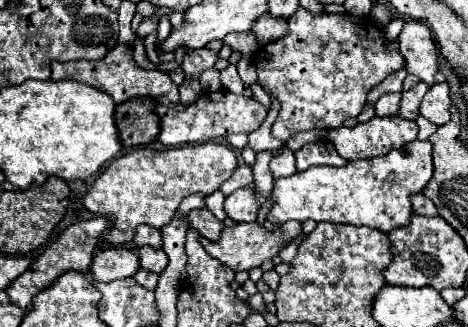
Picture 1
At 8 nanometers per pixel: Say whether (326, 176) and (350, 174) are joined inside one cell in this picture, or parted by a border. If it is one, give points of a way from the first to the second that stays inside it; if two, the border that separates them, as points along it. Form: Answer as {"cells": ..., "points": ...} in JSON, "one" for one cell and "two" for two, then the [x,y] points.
{"cells":"one","points":[[338,175]]}

